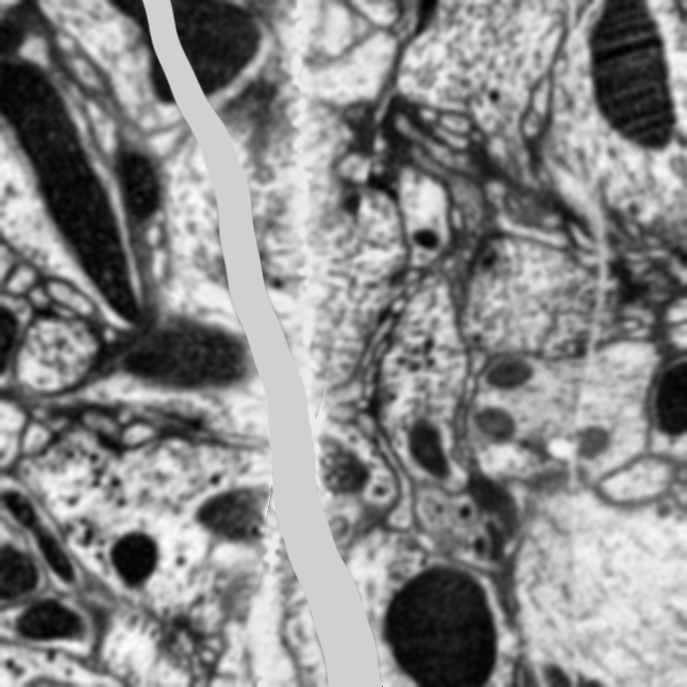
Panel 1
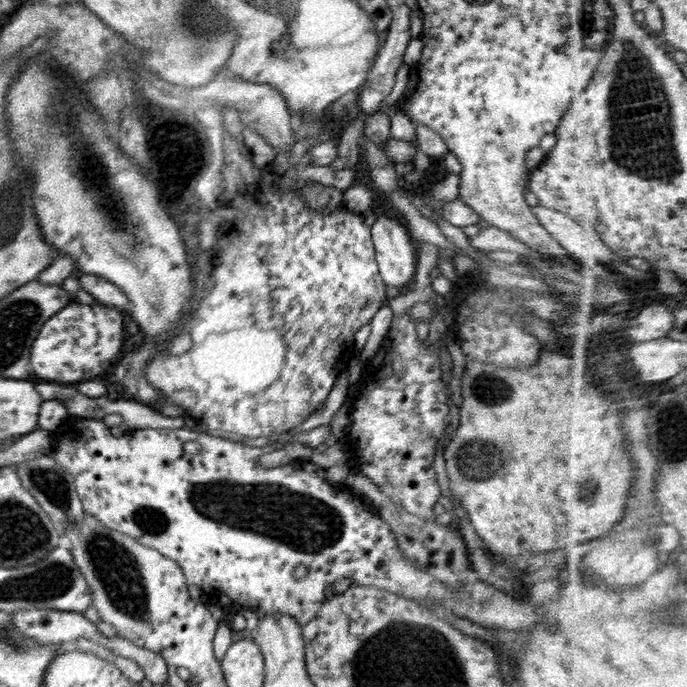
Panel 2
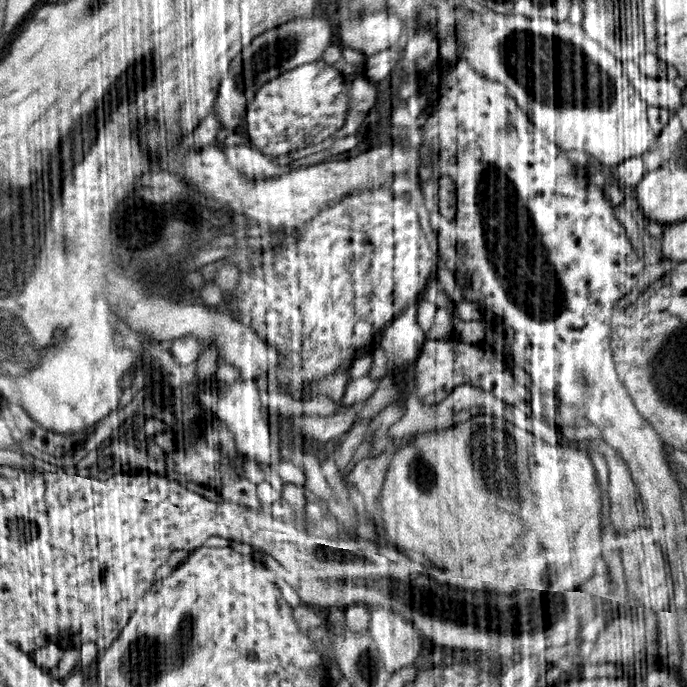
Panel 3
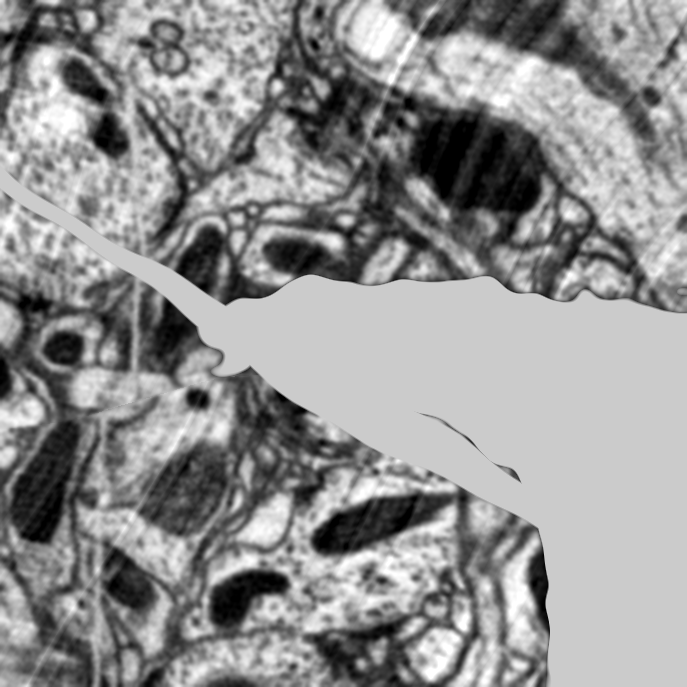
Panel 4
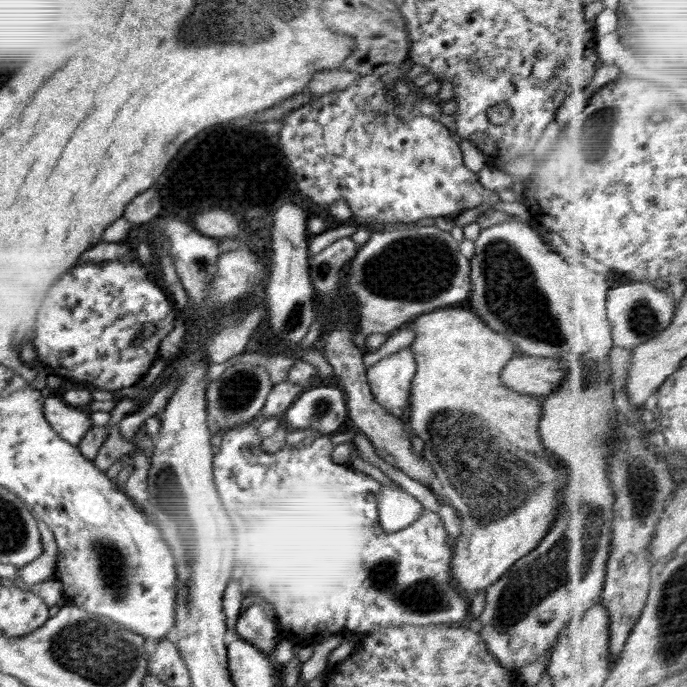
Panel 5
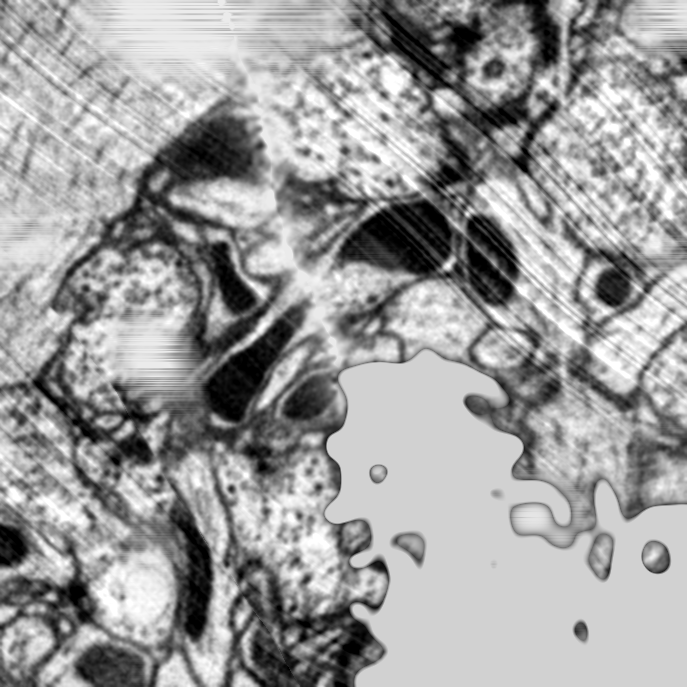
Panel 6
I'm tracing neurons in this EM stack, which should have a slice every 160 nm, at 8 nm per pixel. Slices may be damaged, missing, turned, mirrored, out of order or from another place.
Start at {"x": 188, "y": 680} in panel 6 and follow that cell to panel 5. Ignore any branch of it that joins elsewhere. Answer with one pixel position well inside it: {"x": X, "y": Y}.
{"x": 166, "y": 663}

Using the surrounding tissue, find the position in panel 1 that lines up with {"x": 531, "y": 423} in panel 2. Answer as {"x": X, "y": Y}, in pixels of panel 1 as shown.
{"x": 541, "y": 389}

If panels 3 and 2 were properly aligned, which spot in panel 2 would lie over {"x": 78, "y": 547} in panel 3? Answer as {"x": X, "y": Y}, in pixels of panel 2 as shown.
{"x": 504, "y": 49}

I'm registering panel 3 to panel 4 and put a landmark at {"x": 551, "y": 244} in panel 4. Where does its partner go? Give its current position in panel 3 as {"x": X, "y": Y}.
{"x": 231, "y": 172}

